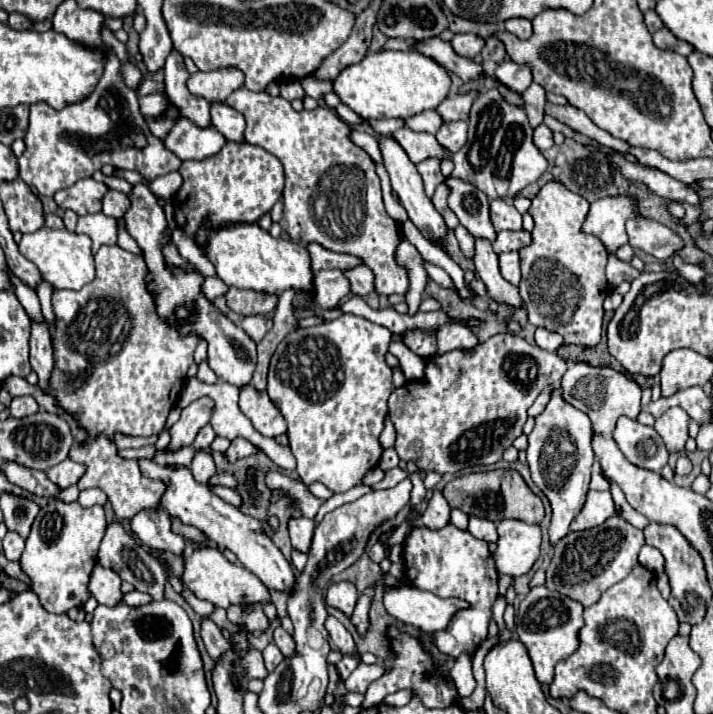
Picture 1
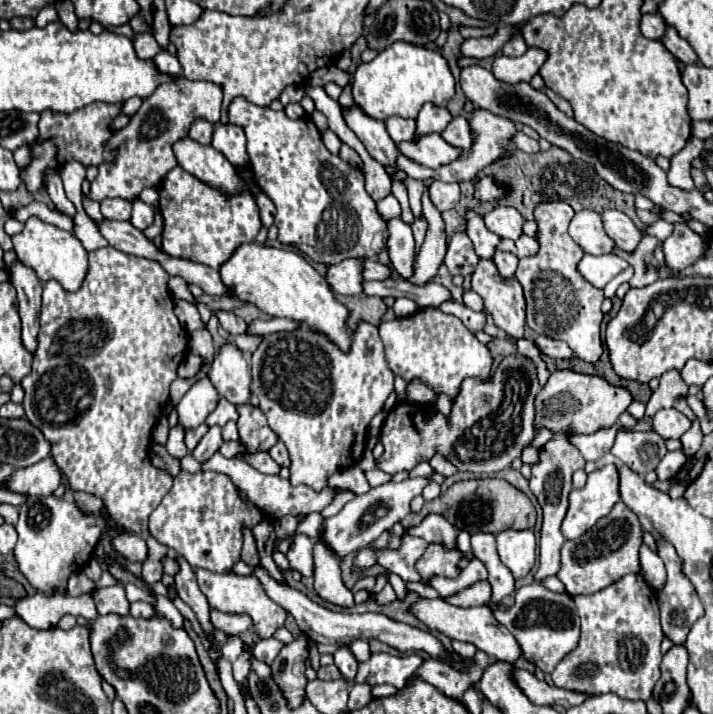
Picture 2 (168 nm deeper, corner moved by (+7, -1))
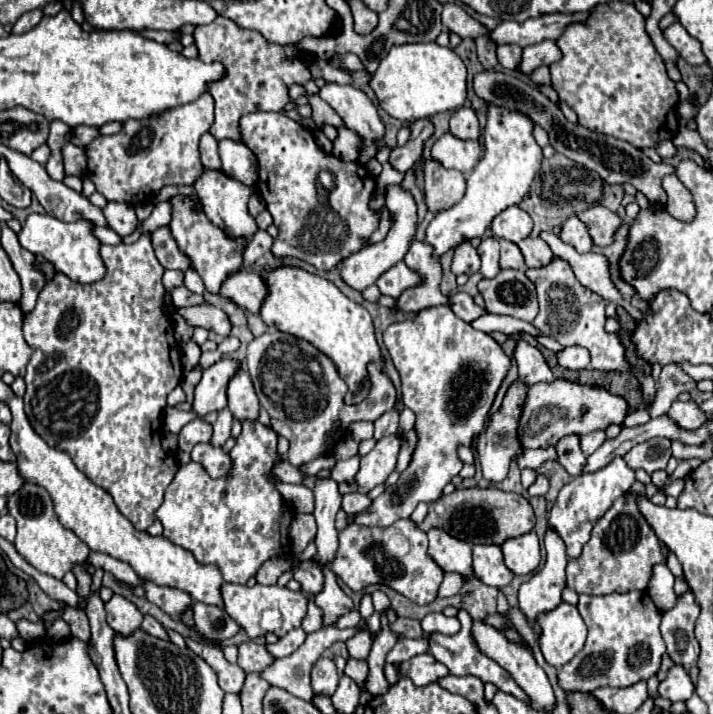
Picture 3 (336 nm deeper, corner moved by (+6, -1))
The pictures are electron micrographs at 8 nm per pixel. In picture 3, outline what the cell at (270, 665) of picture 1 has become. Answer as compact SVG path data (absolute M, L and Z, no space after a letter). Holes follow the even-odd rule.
M299 627L299 629L289 631L287 635L279 637L277 643L267 643L265 647L267 647L267 651L269 651L275 659L279 659L279 657L287 657L287 655L291 655L291 653L305 641L305 635L307 635L307 633Z

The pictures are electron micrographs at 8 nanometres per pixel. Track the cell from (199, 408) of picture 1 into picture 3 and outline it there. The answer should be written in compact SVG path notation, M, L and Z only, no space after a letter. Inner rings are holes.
M219 359L203 371L203 377L195 387L191 405L191 411L195 411L197 417L205 417L211 411L221 411L227 407L225 389L227 379L231 379L231 375L235 373L235 367L239 367L239 363L231 359Z

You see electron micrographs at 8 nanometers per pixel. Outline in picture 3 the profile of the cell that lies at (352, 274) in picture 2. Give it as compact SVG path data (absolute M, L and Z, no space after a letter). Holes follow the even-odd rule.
M389 187L389 189L387 189L387 195L385 195L385 205L387 205L387 209L393 213L393 217L395 217L395 223L391 225L387 237L385 237L381 243L367 245L367 247L363 247L359 253L353 253L353 255L349 255L347 259L343 259L343 265L341 265L339 275L341 275L341 279L343 279L349 287L353 287L355 291L367 289L369 285L375 283L375 279L377 279L381 273L385 273L385 271L391 269L397 261L401 261L401 259L405 257L405 253L407 253L407 249L409 249L413 237L415 237L417 207L415 207L413 197L411 197L407 191L403 191L401 187Z

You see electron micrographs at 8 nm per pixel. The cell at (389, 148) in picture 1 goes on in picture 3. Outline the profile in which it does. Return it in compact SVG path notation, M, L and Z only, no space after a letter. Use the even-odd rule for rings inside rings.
M327 83L319 89L319 97L327 101L337 115L343 119L345 127L355 131L365 141L379 143L385 137L385 125L371 103L371 99L353 85Z

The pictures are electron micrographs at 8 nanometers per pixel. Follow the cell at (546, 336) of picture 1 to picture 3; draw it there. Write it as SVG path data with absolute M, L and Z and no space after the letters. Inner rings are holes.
M563 347L555 355L561 367L567 367L567 369L587 369L589 367L589 351L583 347Z

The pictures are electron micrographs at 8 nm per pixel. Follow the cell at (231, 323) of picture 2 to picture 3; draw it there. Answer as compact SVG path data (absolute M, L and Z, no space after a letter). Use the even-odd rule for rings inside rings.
M197 305L197 307L185 307L179 309L179 313L193 325L193 327L207 327L211 331L215 331L217 335L227 337L231 333L231 323L229 317L225 315L225 311L213 307L213 305Z

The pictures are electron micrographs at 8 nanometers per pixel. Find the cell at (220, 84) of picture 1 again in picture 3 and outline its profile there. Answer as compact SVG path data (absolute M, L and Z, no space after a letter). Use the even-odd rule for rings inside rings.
M203 93L195 103L151 115L147 119L127 119L115 135L99 135L87 147L87 177L107 201L137 205L153 199L153 191L165 185L193 185L201 175L199 139L213 125L215 101Z

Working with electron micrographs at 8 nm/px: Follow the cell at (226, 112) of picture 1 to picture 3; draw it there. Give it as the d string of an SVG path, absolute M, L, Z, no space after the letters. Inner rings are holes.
M223 139L219 141L221 171L239 179L245 185L255 185L257 181L257 159L253 151L243 141Z

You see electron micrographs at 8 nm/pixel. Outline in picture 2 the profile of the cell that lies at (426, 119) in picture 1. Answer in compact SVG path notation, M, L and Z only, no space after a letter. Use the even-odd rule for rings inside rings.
M396 115L386 119L386 125L388 125L388 133L396 145L402 141L412 141L414 131L416 131L414 119L404 119L404 117L396 117Z

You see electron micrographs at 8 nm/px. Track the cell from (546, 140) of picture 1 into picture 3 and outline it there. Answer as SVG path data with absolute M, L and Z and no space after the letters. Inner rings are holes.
M489 107L485 127L485 155L479 159L467 179L465 197L455 207L437 213L427 227L427 243L433 245L435 255L441 257L463 239L483 237L493 217L503 209L517 205L529 191L535 173L541 167L541 147L533 139L533 123L525 115L507 113L501 107Z

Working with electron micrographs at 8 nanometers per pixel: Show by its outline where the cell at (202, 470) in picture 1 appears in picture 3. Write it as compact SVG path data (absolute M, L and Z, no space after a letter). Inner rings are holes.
M227 409L219 411L219 419L213 423L213 437L211 437L211 441L209 441L213 447L221 447L221 445L231 437L231 435L229 435L231 423L233 423L233 415L231 415Z

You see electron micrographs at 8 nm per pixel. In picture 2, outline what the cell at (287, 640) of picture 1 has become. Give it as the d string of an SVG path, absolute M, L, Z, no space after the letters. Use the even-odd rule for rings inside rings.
M198 569L196 571L196 579L198 579L198 585L200 585L200 591L206 595L208 603L212 609L218 609L222 613L246 613L252 617L252 625L254 625L254 631L258 633L258 637L272 637L274 631L278 627L284 625L286 617L288 617L288 611L284 607L280 607L278 603L274 603L262 583L252 575L252 577L240 577L240 575L234 575L234 573L226 573L226 575L220 575L220 573L212 573L212 571L202 571ZM230 589L236 589L234 593L230 593Z

